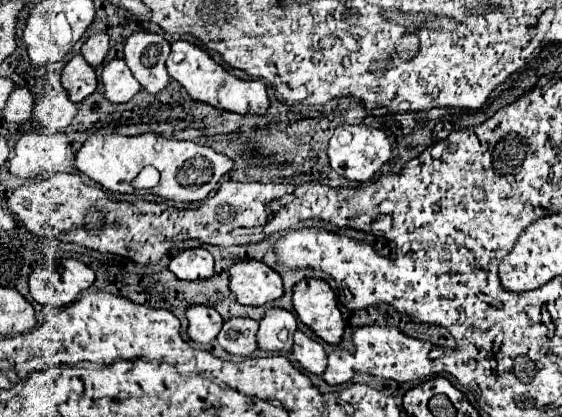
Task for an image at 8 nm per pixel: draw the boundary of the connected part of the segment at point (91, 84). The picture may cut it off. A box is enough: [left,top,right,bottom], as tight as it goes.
[62,54,98,104]

